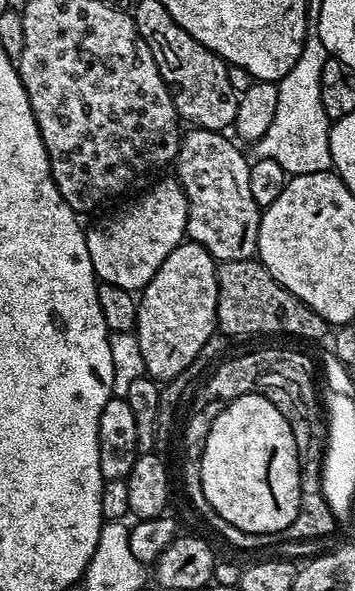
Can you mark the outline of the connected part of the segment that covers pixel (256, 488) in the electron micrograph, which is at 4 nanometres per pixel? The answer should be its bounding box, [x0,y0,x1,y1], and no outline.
[201,394,299,536]

